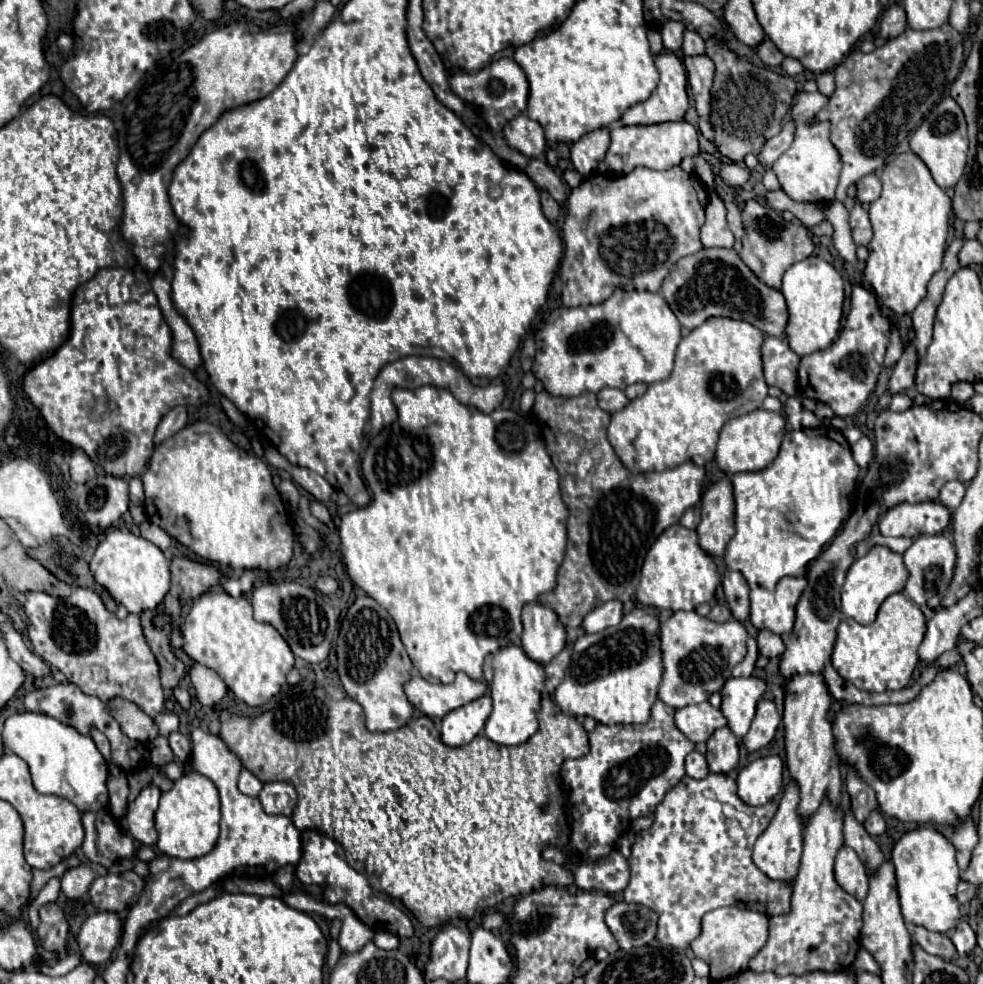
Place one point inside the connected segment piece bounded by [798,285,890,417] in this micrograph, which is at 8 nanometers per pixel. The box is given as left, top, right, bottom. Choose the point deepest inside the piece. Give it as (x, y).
(842, 376)

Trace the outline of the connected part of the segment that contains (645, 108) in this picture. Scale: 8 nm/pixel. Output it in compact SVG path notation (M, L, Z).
M660 53L656 55L656 69L660 71L660 81L656 91L650 95L648 101L626 109L626 113L620 119L622 125L656 125L656 123L684 119L688 111L688 93L686 93L686 69L682 59L678 59L674 53Z

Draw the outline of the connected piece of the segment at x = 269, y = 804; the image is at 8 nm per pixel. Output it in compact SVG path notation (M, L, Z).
M266 783L260 791L260 803L270 815L290 815L296 807L296 789L290 783Z

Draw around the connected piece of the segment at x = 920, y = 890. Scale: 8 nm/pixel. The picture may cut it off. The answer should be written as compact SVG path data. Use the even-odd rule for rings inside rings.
M920 827L902 835L902 839L894 845L892 863L896 867L898 895L904 921L936 933L950 931L960 919L960 903L956 899L960 869L956 865L954 845L936 829Z

